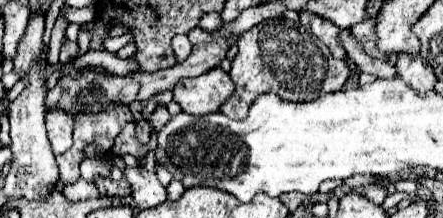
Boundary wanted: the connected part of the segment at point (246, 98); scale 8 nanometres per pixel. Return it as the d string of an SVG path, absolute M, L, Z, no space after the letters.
M278 17L278 19L266 19L266 23L258 23L258 27L252 27L250 31L244 31L238 37L238 53L232 59L232 69L230 69L230 77L236 85L234 97L230 97L220 111L232 119L244 119L248 113L248 105L260 95L260 93L276 93L282 99L288 101L312 101L318 99L320 95L326 93L334 93L338 89L342 89L342 85L346 83L346 79L350 77L350 69L346 65L346 61L334 59L328 51L326 45L322 45L318 39L314 39L314 35L310 35L310 31L300 25L294 23L294 27L290 25L288 19Z

